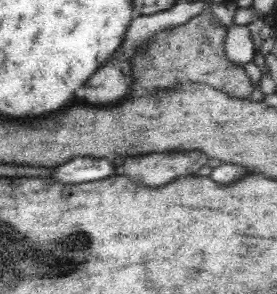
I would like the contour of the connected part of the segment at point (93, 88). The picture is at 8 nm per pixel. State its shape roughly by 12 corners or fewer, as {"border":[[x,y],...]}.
{"border":[[107,59],[88,77],[87,103],[115,103],[129,91]]}

